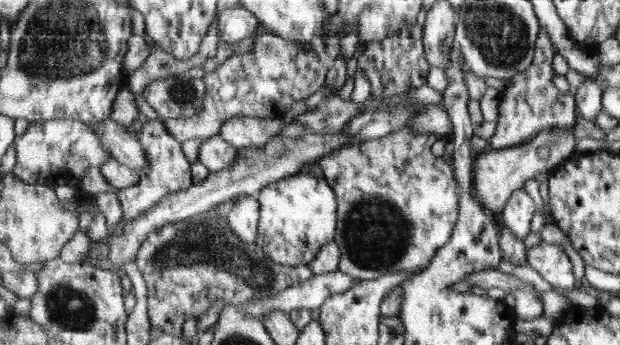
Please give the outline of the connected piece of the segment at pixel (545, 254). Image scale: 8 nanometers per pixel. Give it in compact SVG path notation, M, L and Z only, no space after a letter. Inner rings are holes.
M540 242L528 252L529 265L559 292L570 291L576 287L574 265L564 247L558 244Z

